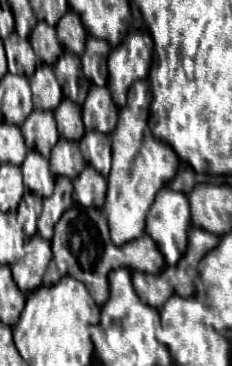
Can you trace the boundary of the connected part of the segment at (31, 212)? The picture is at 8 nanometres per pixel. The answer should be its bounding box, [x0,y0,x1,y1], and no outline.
[18,192,42,236]

